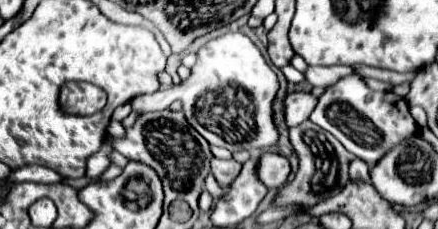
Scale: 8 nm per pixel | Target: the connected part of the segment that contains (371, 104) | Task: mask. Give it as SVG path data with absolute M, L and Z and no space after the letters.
M355 73L341 77L323 91L311 113L311 121L335 135L347 151L369 165L375 165L385 153L389 153L389 149L393 149L393 145L397 145L397 141L403 141L417 131L417 123L411 117L409 105L403 97L397 97L391 91L375 93Z

